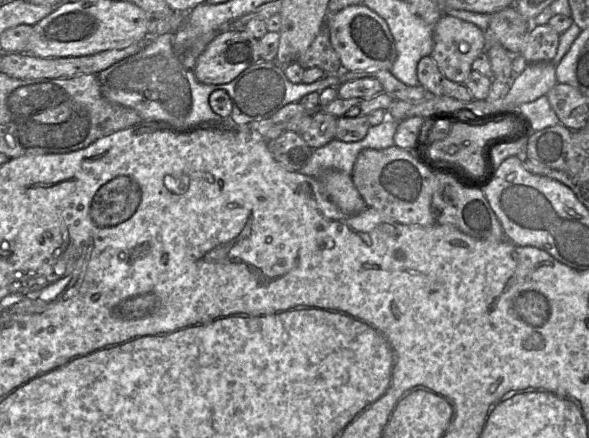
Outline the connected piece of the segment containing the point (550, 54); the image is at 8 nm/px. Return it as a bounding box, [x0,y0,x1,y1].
[520,23,560,62]

